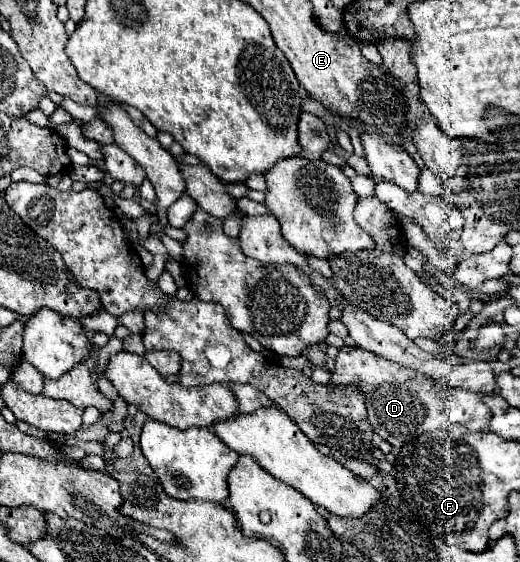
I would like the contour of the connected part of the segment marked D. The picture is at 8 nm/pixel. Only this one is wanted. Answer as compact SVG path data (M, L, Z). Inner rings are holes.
M343 346L337 354L335 370L331 372L331 384L361 384L361 390L367 400L369 422L373 430L387 440L393 448L405 446L417 434L433 432L433 430L449 430L451 426L463 424L469 426L471 422L487 422L491 418L491 410L485 406L479 394L467 390L439 390L435 382L425 374L415 374L405 366L385 360L377 354L371 354L361 348Z

